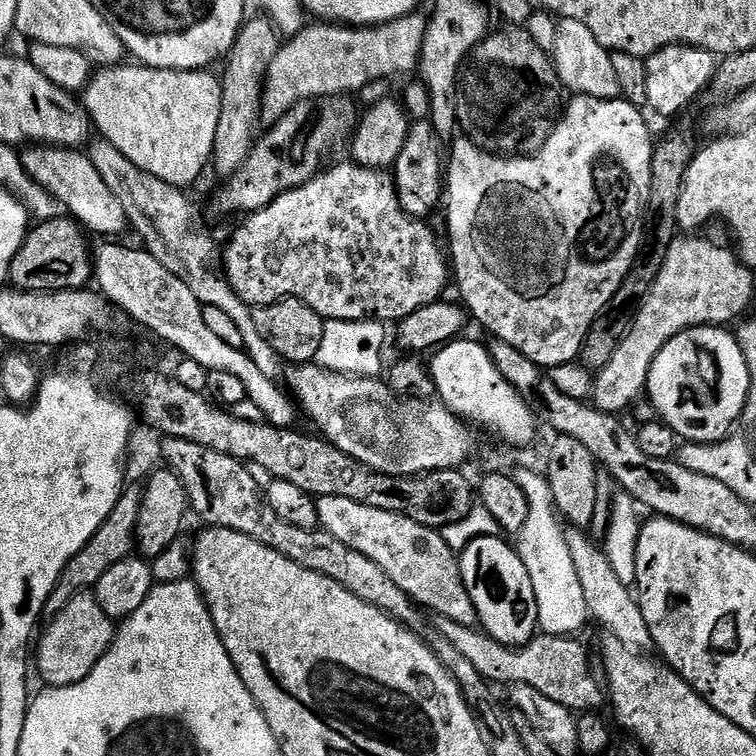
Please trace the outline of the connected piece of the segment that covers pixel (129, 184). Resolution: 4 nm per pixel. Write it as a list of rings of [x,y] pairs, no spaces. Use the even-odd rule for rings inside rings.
[[[93,139],[87,145],[86,153],[123,206],[131,229],[144,240],[142,244],[146,251],[157,258],[170,274],[181,278],[202,306],[219,308],[234,321],[242,334],[244,350],[256,364],[256,348],[252,348],[252,340],[256,340],[256,344],[268,343],[262,334],[258,333],[258,328],[254,324],[253,309],[238,298],[236,291],[229,286],[227,279],[219,271],[216,273],[210,270],[212,259],[215,256],[217,259],[218,256],[217,252],[215,254],[216,244],[208,233],[199,234],[200,220],[189,200],[184,198],[180,201],[176,197],[179,196],[176,188],[156,178],[154,174],[134,166],[134,162],[130,162],[130,158],[122,154],[122,150],[114,150],[109,140]],[[160,228],[165,228],[172,240],[163,240],[164,232]],[[212,292],[220,292],[220,296],[228,296],[228,300],[220,300],[220,304],[216,305],[216,300],[212,300]]]

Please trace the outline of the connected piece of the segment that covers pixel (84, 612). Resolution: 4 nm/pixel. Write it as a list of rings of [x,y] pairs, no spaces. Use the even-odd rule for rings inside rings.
[[[95,591],[78,592],[64,610],[57,612],[47,621],[48,629],[41,631],[34,648],[34,668],[40,671],[45,685],[65,688],[82,682],[98,666],[102,654],[112,645],[116,637],[117,625],[102,610]],[[40,640],[40,645],[39,644]],[[37,647],[37,648],[36,648]]]

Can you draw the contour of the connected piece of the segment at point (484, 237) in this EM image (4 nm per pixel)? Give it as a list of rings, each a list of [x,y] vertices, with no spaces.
[[[577,96],[571,97],[572,101],[567,101],[566,107],[563,109],[562,115],[556,121],[556,128],[550,134],[550,138],[542,145],[537,152],[530,156],[506,156],[497,154],[495,151],[482,148],[475,140],[467,138],[453,139],[452,153],[446,156],[446,204],[448,200],[448,240],[446,236],[446,244],[450,249],[450,268],[454,273],[454,284],[460,287],[459,299],[462,301],[463,307],[470,313],[471,319],[476,320],[491,334],[495,339],[502,342],[510,342],[510,346],[514,346],[522,354],[526,354],[526,358],[530,358],[530,362],[534,362],[542,369],[553,368],[554,366],[562,366],[563,364],[571,364],[579,357],[584,339],[588,337],[590,326],[594,322],[594,318],[598,318],[598,314],[604,312],[604,307],[610,302],[610,298],[614,298],[614,294],[618,290],[618,286],[622,286],[622,282],[626,278],[626,274],[630,270],[630,266],[635,262],[636,255],[640,249],[640,243],[644,241],[644,222],[648,210],[648,199],[650,198],[650,166],[652,165],[652,153],[654,151],[654,139],[652,140],[652,132],[648,129],[648,124],[644,121],[644,116],[639,107],[631,104],[626,99],[617,98],[615,100],[603,100],[602,98],[594,98],[593,96]]]

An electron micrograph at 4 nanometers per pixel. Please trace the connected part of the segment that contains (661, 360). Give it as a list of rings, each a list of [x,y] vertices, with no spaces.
[[[705,326],[702,328],[687,328],[682,334],[670,338],[662,350],[658,350],[658,358],[648,371],[646,381],[647,399],[652,399],[656,407],[655,415],[663,423],[676,431],[681,441],[693,444],[717,444],[732,435],[740,416],[748,405],[750,386],[754,378],[748,369],[744,352],[740,348],[740,341],[735,335],[728,333],[724,326]]]

